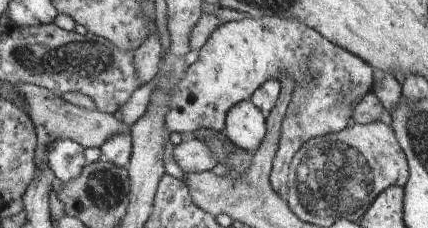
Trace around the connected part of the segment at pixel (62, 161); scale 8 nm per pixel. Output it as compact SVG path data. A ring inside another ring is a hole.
M70 139L55 140L47 153L47 165L53 175L62 182L70 182L81 175L88 165L84 156L85 148Z

